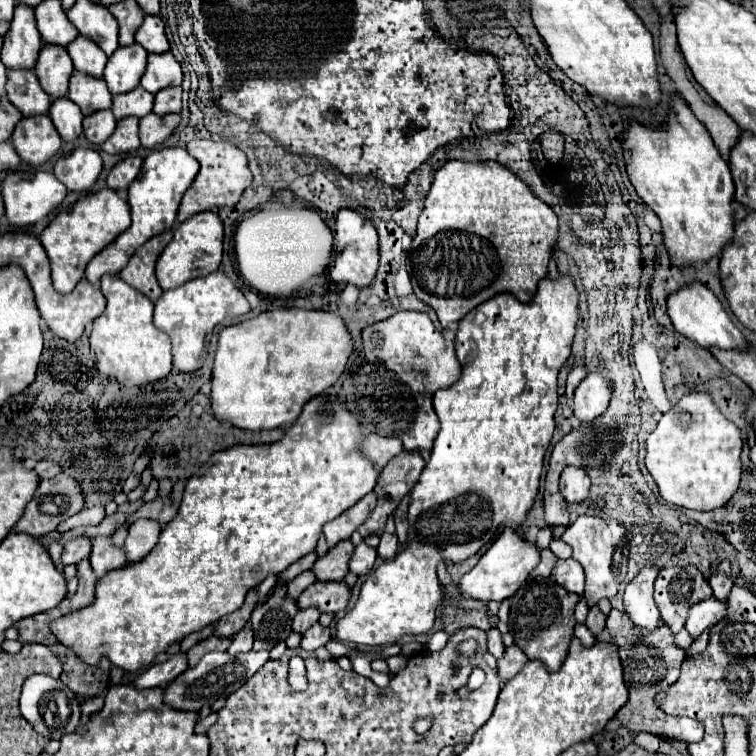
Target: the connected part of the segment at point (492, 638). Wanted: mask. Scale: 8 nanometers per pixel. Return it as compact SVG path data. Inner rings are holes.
M494 627L494 629L490 629L488 631L488 651L496 657L496 659L500 659L502 655L504 655L504 645L502 645L502 635L500 635L500 631Z

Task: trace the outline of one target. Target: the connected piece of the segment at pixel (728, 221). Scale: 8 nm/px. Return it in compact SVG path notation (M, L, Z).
M674 99L672 113L668 115L668 127L648 129L630 123L630 129L624 135L624 159L628 177L642 197L642 201L660 217L664 247L670 255L670 261L678 269L692 269L696 265L708 263L712 257L720 257L722 249L734 241L734 183L728 169L728 163L720 157L718 149L712 143L706 127L694 117L686 101Z

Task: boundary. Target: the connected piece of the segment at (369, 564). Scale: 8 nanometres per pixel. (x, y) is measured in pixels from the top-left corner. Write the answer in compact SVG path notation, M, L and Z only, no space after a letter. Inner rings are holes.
M360 543L348 561L348 569L350 569L350 573L362 577L372 571L374 563L376 563L376 549L368 547L366 543Z

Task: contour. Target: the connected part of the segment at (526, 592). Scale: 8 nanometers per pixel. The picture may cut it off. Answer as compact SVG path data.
M530 579L526 581L516 595L512 597L510 605L510 633L514 643L526 653L528 659L538 659L546 665L546 669L558 671L566 659L568 645L574 633L574 607L578 603L578 595L554 585L552 579Z

